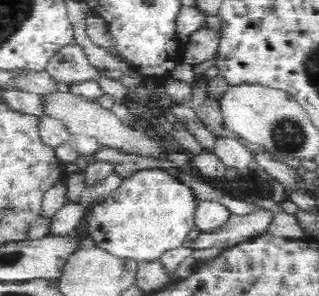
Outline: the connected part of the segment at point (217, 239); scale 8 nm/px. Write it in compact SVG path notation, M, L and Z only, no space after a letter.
M269 210L253 211L245 215L232 214L223 228L200 233L194 240L186 240L183 245L192 251L208 249L216 245L229 248L234 244L268 233L274 214Z

